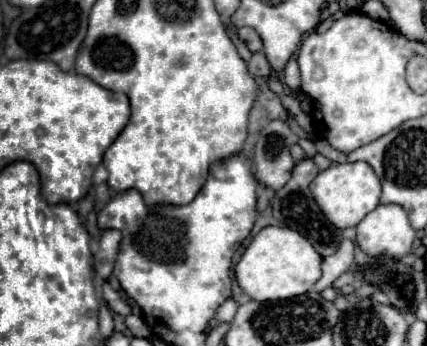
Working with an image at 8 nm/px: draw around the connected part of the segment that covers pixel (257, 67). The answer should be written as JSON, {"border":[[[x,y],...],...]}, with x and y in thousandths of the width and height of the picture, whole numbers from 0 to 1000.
{"border":[[[614,147],[590,159],[590,171],[581,176],[581,205],[585,205],[585,217],[590,217],[590,223],[628,223],[628,217],[637,211],[632,182],[628,182],[628,171],[618,165],[618,153],[614,153]]]}

